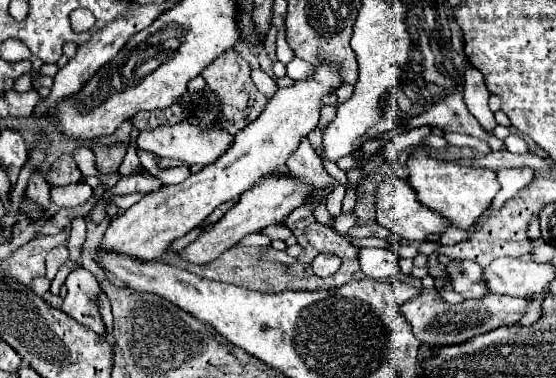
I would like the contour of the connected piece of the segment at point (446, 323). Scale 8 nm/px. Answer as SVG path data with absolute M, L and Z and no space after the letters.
M423 287L415 299L407 301L401 307L401 313L421 343L427 343L431 347L441 347L441 345L463 343L471 337L493 331L495 327L515 325L521 319L521 315L525 313L525 305L527 305L525 299L495 297L495 295L485 295L481 299L465 299L463 303L451 305L451 303L443 301L435 289Z

